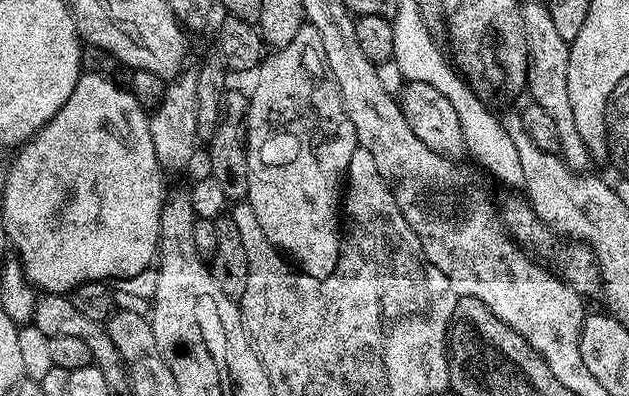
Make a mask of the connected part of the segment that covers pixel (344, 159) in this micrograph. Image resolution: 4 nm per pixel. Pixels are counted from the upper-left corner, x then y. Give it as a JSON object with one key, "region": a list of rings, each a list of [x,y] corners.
{"region":[[[305,24],[289,40],[289,44],[278,47],[274,52],[268,53],[257,67],[259,79],[255,82],[255,91],[250,91],[247,104],[247,163],[249,164],[249,188],[247,189],[246,202],[251,205],[253,212],[257,212],[257,220],[265,232],[265,236],[275,245],[276,250],[282,252],[302,273],[314,278],[328,278],[337,268],[339,259],[339,244],[341,241],[341,195],[345,190],[345,179],[349,160],[353,160],[353,152],[356,148],[355,129],[353,120],[345,112],[345,104],[341,100],[341,92],[337,88],[337,80],[327,67],[325,60],[325,48],[321,45],[321,35],[317,28]]]}

